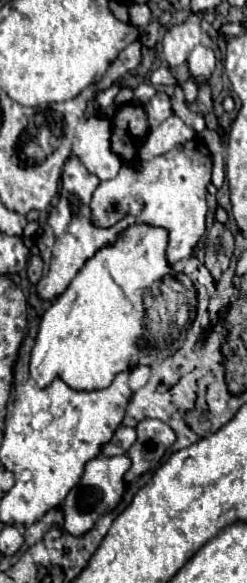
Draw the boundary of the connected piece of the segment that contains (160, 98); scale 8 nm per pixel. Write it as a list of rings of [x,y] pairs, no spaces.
[[[157,93],[157,95],[145,105],[145,113],[147,113],[147,125],[149,125],[149,129],[159,127],[169,115],[173,115],[169,95],[167,95],[167,93]]]

